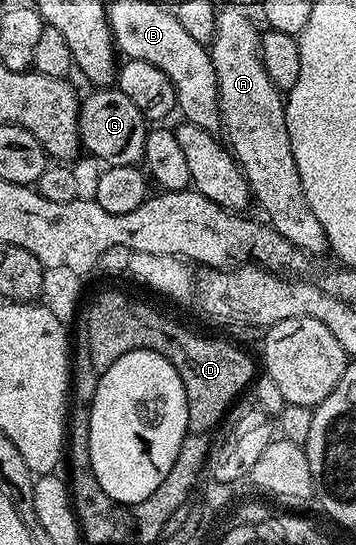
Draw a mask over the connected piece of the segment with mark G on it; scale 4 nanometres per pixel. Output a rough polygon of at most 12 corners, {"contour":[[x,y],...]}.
{"contour":[[117,88],[79,108],[82,149],[107,166],[136,165],[149,131]]}

